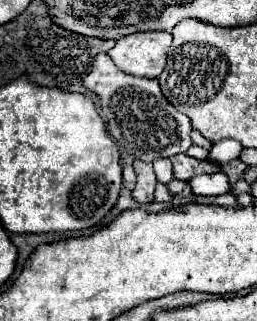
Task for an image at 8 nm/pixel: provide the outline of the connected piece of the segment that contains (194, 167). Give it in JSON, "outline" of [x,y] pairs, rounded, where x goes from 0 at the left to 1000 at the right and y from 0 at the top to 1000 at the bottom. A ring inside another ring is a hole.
{"outline":[[[720,477],[673,483],[665,508],[673,508],[673,545],[681,545],[681,558],[743,558],[759,545],[844,539],[852,533],[852,514],[837,514],[821,502],[774,502],[774,495],[735,489]]]}

